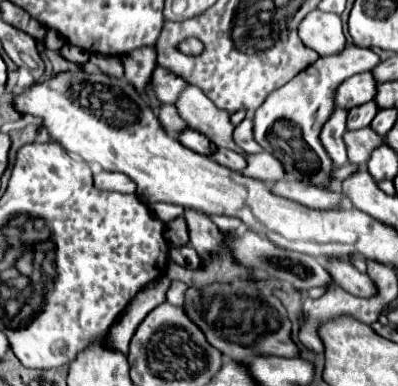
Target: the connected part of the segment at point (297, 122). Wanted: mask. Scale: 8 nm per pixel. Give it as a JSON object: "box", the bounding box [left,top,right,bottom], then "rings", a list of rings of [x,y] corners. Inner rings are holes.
{"box":[253,45,379,189],"rings":[[[345,45],[345,49],[341,53],[335,55],[327,55],[327,57],[319,57],[313,65],[309,65],[307,69],[303,69],[295,79],[291,79],[287,85],[275,89],[265,103],[255,111],[255,119],[253,119],[253,131],[255,131],[255,141],[267,151],[273,153],[283,167],[287,169],[287,177],[291,179],[299,179],[299,181],[309,181],[311,185],[319,185],[323,189],[331,189],[331,173],[333,173],[333,161],[327,155],[325,147],[319,141],[319,133],[323,129],[323,125],[327,123],[327,119],[331,117],[333,109],[335,109],[335,91],[337,87],[349,79],[351,75],[363,73],[363,71],[371,71],[373,67],[377,67],[379,57],[371,51],[371,49],[361,49],[357,45]]]}

